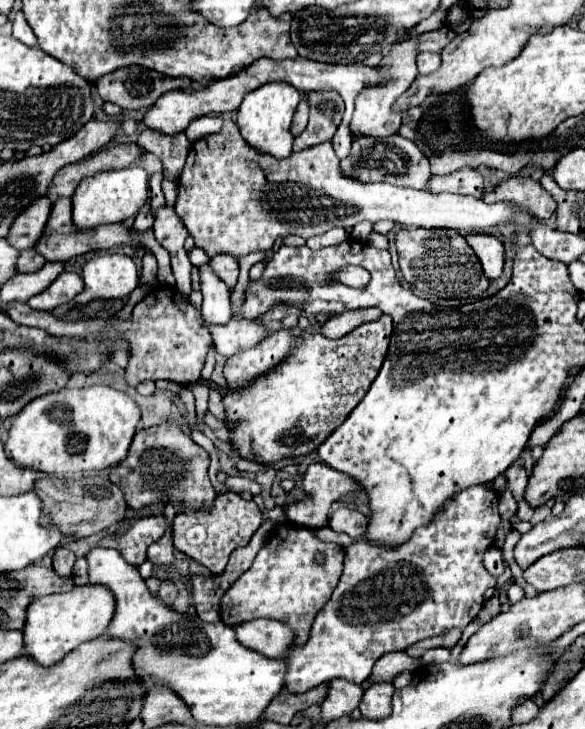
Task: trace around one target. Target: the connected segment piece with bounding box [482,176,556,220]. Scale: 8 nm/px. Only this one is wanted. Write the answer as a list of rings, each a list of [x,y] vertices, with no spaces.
[[[510,176],[500,180],[492,192],[484,194],[482,200],[490,204],[492,202],[516,204],[520,210],[534,216],[536,220],[546,220],[556,210],[554,198],[540,186],[540,182],[522,176]]]

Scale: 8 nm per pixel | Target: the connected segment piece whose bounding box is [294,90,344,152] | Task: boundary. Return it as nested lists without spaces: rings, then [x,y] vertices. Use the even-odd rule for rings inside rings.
[[[334,90],[308,92],[306,98],[310,106],[310,120],[306,130],[294,138],[294,152],[332,140],[338,124],[342,122],[344,102],[338,92]]]

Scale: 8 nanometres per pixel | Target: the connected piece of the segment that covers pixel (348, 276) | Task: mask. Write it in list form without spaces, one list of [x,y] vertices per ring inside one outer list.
[[[346,266],[346,268],[338,270],[334,278],[346,286],[356,286],[356,288],[362,288],[370,282],[370,274],[360,266]]]

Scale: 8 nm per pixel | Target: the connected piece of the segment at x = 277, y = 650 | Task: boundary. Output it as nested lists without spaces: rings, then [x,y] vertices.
[[[250,620],[234,626],[234,632],[240,644],[246,644],[246,648],[268,658],[282,658],[290,646],[294,646],[294,636],[288,624],[274,620]]]

